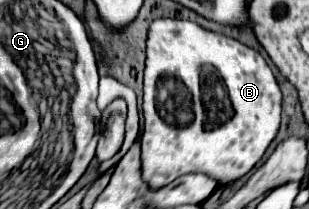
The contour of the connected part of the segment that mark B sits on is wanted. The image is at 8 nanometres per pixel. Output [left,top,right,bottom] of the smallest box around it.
[142,18,280,190]

